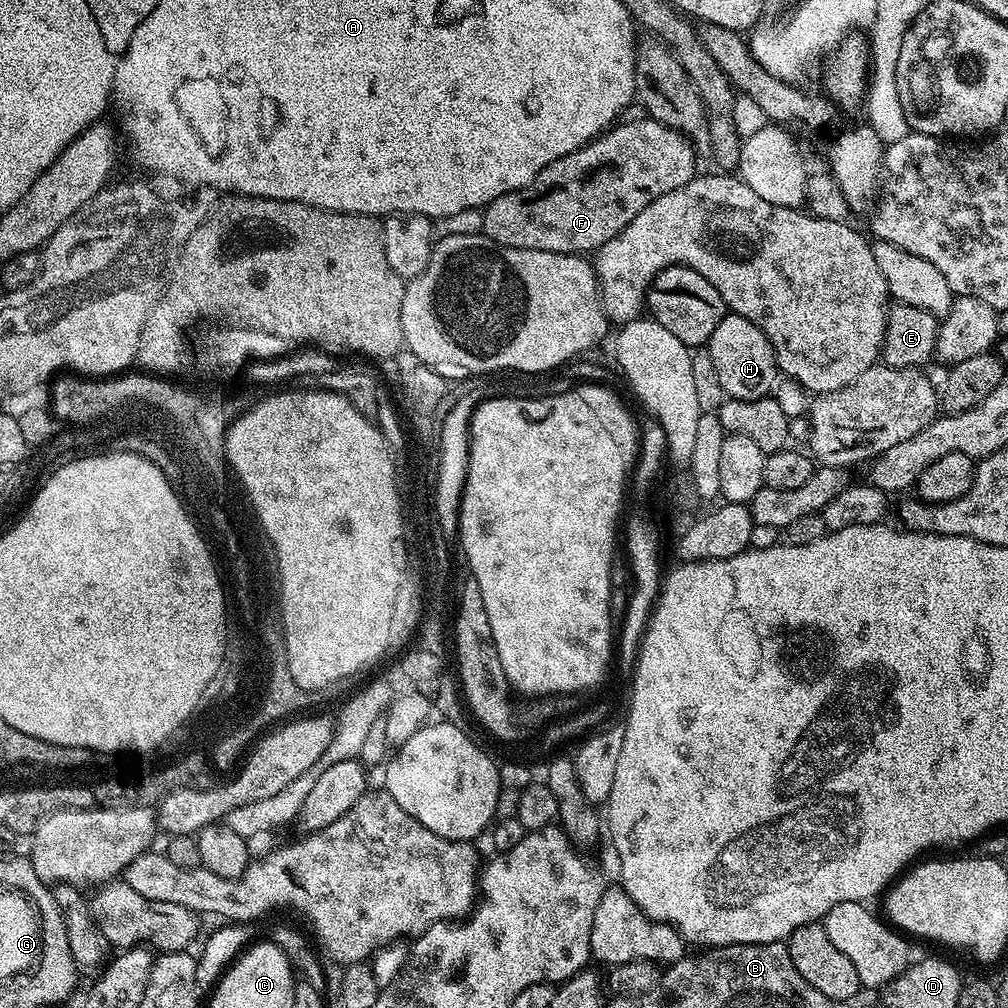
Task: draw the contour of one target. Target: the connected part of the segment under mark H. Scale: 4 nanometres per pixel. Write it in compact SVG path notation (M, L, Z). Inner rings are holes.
M726 314L722 322L718 322L714 334L710 334L706 347L714 362L714 371L718 373L718 378L722 382L725 397L733 400L757 400L763 396L773 395L772 387L776 384L776 376L778 377L776 355L772 343L768 341L766 334L762 334L762 330L758 330L758 326L754 326L754 322L735 314Z

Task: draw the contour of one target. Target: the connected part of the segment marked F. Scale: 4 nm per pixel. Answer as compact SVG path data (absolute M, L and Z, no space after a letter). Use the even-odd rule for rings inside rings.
M625 119L617 123L591 140L585 148L566 154L566 158L558 158L558 162L550 162L550 166L546 166L546 170L542 170L534 182L510 194L502 194L502 198L494 198L494 202L483 209L483 235L507 248L542 250L571 256L596 253L635 216L646 210L654 198L670 194L670 190L678 190L678 186L686 186L686 182L696 179L698 175L698 153L692 141L662 122L643 119Z

